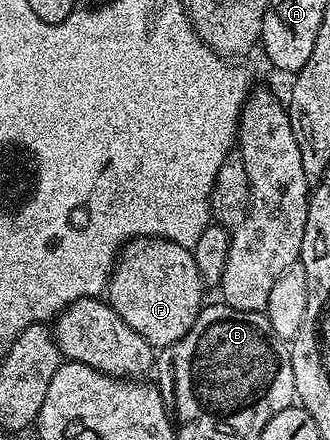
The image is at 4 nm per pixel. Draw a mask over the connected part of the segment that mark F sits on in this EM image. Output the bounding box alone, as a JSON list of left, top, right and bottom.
[109,239,207,349]

